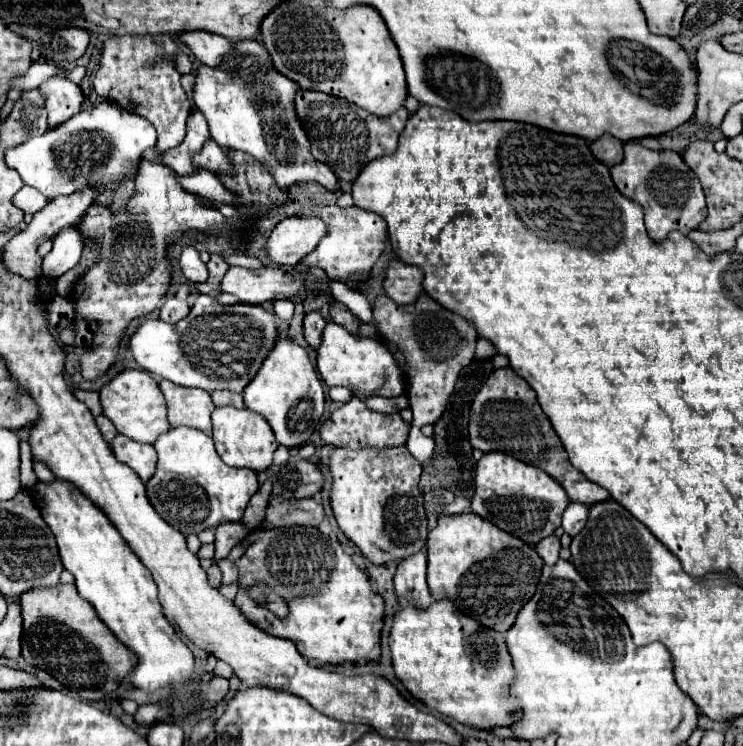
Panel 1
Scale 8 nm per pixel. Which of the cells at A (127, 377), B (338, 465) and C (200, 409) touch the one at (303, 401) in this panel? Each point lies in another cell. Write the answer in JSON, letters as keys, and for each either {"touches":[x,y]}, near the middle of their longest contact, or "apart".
{"A":"apart","B":"apart","C":"apart"}

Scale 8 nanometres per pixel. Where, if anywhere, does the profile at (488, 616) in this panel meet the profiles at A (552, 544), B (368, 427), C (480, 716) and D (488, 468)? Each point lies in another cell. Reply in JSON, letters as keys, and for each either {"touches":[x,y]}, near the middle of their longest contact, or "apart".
{"A":{"touches":[539,555]},"B":"apart","C":{"touches":[469,616]},"D":{"touches":[502,529]}}

